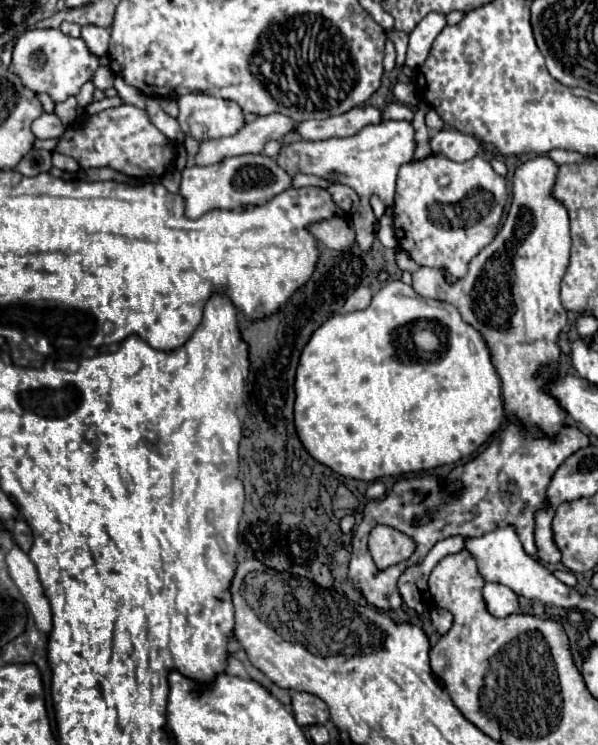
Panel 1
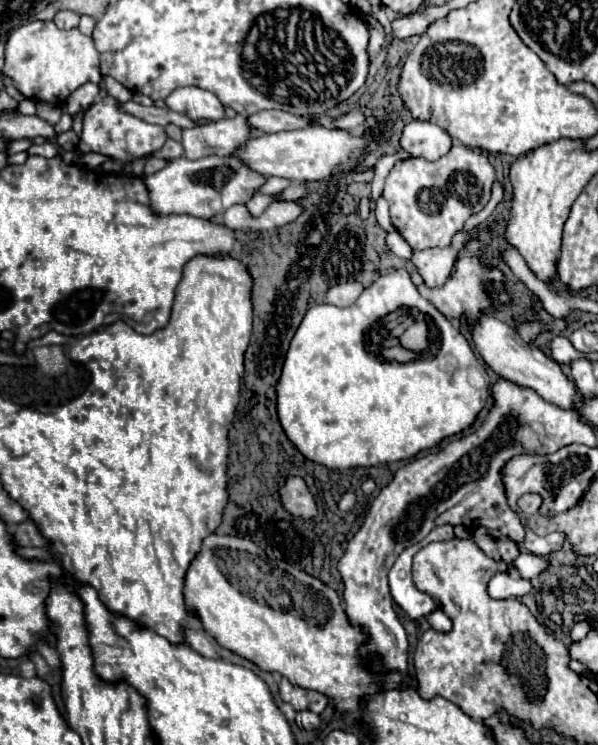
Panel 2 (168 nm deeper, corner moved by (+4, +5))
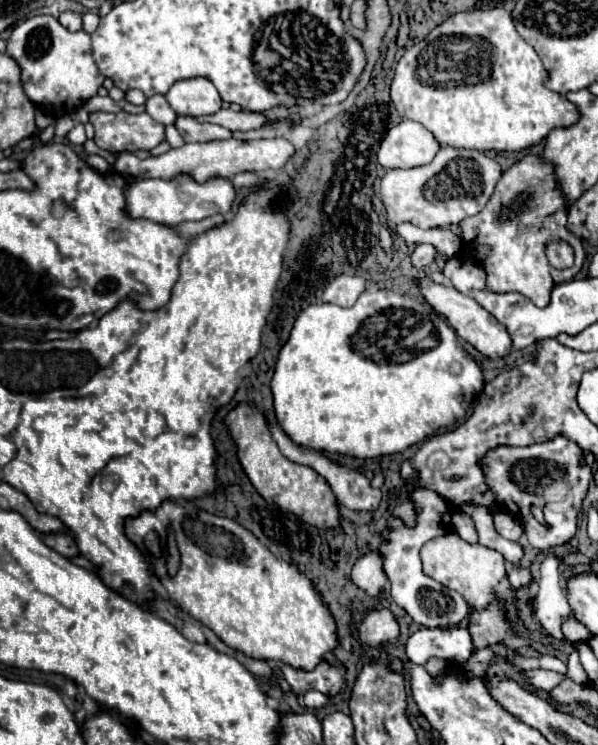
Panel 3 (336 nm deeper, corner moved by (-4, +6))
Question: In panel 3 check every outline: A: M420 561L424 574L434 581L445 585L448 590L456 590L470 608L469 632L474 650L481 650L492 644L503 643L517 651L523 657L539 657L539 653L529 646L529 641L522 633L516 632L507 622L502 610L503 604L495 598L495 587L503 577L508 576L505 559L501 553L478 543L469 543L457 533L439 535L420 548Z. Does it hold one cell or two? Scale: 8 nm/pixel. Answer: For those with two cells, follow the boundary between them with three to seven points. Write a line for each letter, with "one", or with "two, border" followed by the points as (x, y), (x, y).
A: one

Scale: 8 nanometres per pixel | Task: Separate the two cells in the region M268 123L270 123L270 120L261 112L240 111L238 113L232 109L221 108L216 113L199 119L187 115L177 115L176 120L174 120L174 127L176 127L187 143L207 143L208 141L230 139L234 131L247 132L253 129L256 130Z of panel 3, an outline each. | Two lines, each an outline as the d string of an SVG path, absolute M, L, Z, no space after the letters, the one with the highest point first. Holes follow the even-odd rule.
M219 109L212 115L207 115L198 119L199 122L208 122L220 125L231 132L247 132L253 129L260 129L262 126L270 123L261 112L240 111L239 113L232 109Z
M177 115L174 127L180 132L187 143L207 143L208 141L226 140L232 138L232 132L220 125L199 122L197 118L187 115Z

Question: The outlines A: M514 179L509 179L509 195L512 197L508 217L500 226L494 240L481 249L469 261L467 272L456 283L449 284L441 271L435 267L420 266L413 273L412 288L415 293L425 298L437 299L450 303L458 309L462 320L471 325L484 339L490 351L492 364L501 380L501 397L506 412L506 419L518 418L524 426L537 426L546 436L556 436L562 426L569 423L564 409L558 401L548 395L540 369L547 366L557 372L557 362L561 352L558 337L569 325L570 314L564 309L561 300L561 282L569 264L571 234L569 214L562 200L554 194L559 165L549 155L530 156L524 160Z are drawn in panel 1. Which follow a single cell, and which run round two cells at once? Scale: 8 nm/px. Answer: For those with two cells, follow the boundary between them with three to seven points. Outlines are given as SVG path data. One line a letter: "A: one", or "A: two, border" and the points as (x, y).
A: one

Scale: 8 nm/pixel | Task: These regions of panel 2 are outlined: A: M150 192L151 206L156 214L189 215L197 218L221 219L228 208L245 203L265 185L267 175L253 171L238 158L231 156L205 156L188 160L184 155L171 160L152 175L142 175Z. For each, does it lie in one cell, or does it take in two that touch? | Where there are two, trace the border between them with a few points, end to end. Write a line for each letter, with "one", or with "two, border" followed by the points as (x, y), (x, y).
A: one

